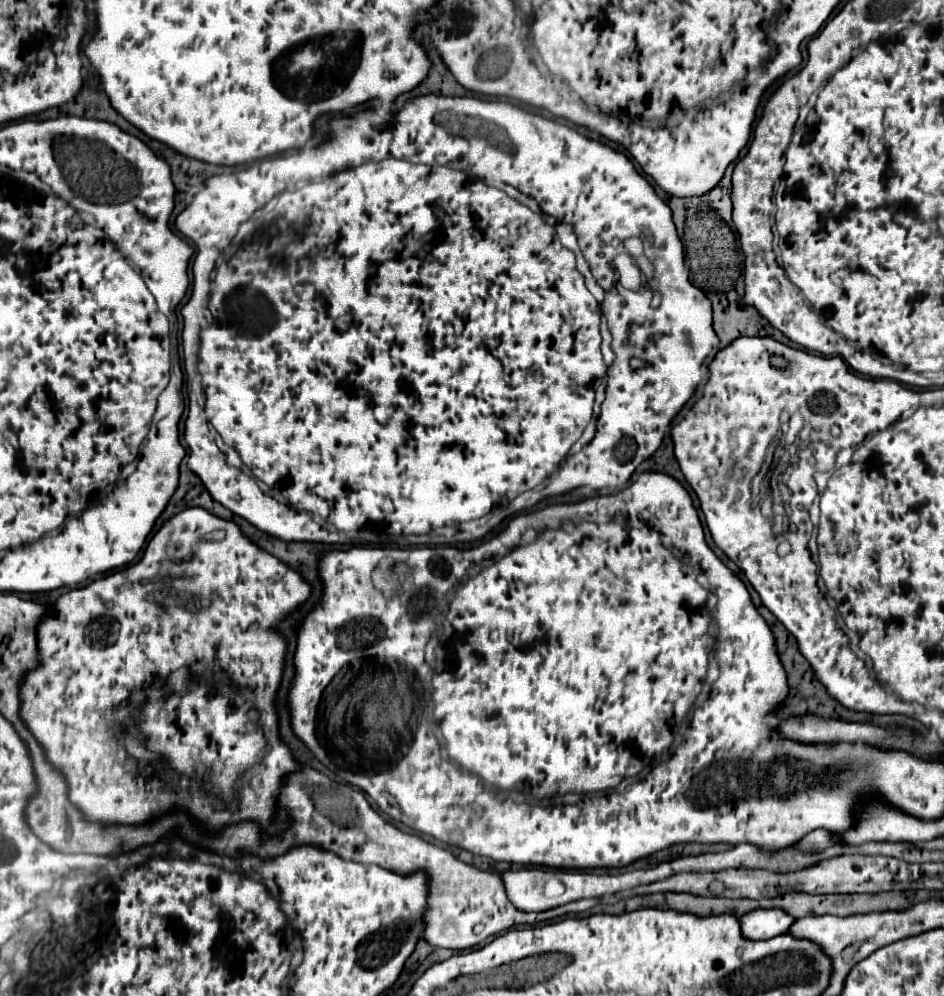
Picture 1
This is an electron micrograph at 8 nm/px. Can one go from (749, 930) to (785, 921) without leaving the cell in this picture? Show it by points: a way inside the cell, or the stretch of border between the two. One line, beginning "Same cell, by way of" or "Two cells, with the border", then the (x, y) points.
Same cell, by way of (749, 925), (777, 927)

